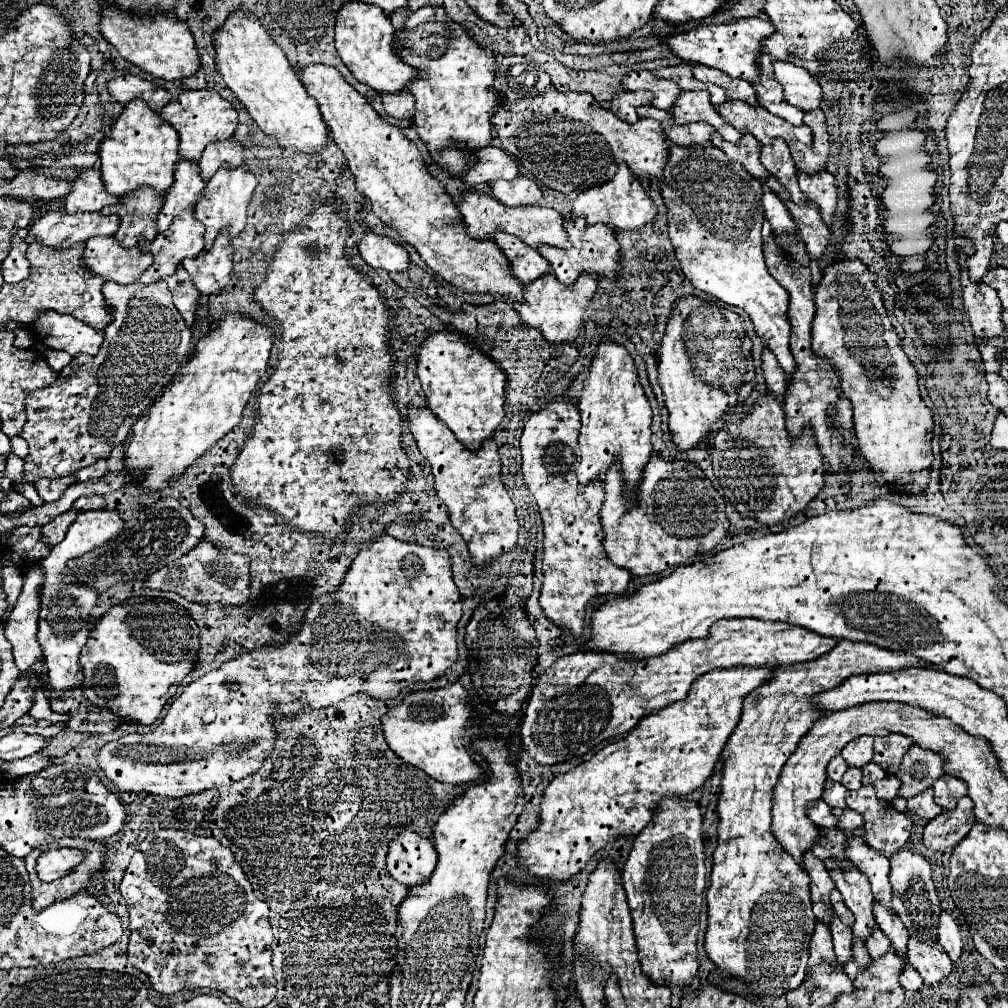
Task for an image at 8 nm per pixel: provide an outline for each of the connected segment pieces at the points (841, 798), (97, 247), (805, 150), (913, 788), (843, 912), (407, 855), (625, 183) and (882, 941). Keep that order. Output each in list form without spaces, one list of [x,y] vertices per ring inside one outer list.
[[[827,779],[825,781],[825,789],[823,789],[823,801],[829,805],[829,807],[847,807],[845,805],[845,787],[833,779]]]
[[[91,237],[85,243],[83,265],[91,275],[99,275],[103,281],[131,285],[149,269],[151,255],[143,253],[139,247],[123,249],[115,237]]]
[[[827,127],[823,131],[817,131],[817,133],[821,133],[821,135],[815,137],[813,147],[803,147],[801,143],[789,143],[789,149],[791,149],[791,155],[793,155],[795,167],[801,173],[807,173],[807,175],[815,175],[815,173],[827,169],[829,155],[831,155]]]
[[[913,745],[905,757],[903,757],[903,765],[897,773],[897,777],[901,779],[901,789],[899,795],[909,799],[911,795],[917,795],[921,791],[925,791],[927,787],[933,785],[935,779],[939,779],[943,775],[943,759],[939,753],[921,749],[919,745]]]
[[[833,891],[833,893],[831,893],[831,901],[833,901],[833,909],[835,909],[837,917],[839,917],[847,927],[853,927],[855,917],[853,917],[853,913],[849,911],[849,907],[843,903],[843,899],[841,899],[841,893],[839,893],[839,891]]]
[[[403,831],[389,843],[387,869],[395,881],[405,887],[425,883],[431,877],[431,871],[437,863],[437,851],[431,839]]]
[[[619,165],[619,171],[611,181],[607,181],[599,187],[591,187],[591,189],[583,191],[575,199],[571,217],[573,219],[583,217],[589,225],[591,223],[603,223],[603,225],[611,227],[613,231],[633,231],[633,229],[641,229],[643,225],[653,223],[655,217],[657,217],[657,209],[655,209],[655,203],[647,197],[643,185],[629,171],[629,167]]]
[[[879,927],[873,929],[873,933],[871,933],[871,937],[867,939],[865,945],[867,945],[867,949],[869,949],[871,959],[881,959],[881,955],[885,955],[885,953],[891,949],[889,939],[883,935],[883,931],[881,931]]]

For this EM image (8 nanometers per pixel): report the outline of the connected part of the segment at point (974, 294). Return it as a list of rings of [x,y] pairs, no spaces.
[[[961,265],[961,289],[963,289],[963,303],[973,327],[975,341],[981,343],[985,339],[1007,335],[1007,329],[1003,327],[1001,321],[1003,307],[999,303],[997,293],[985,283],[981,283],[979,287],[977,283],[971,283],[965,265]]]

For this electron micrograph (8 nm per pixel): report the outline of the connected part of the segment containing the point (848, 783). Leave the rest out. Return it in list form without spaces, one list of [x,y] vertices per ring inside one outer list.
[[[849,767],[849,769],[845,771],[841,783],[843,783],[847,789],[859,789],[859,787],[861,787],[861,777],[863,777],[861,769],[853,769],[853,767]]]

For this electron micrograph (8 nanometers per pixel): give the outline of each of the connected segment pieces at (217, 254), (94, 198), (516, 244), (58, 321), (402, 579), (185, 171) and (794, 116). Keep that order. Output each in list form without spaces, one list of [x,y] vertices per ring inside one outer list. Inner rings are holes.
[[[223,229],[209,251],[201,251],[197,259],[183,259],[183,269],[191,275],[193,285],[201,295],[217,295],[231,281],[231,243],[227,241],[227,231]]]
[[[83,171],[75,183],[71,193],[65,197],[65,211],[67,213],[93,213],[101,211],[105,205],[115,205],[115,197],[107,195],[101,173],[99,171]]]
[[[499,233],[495,237],[495,243],[501,247],[505,257],[509,259],[517,279],[523,285],[529,285],[535,279],[551,273],[551,265],[547,263],[547,259],[543,259],[541,253],[531,251],[531,247],[523,245],[521,239],[517,239],[513,235],[507,235],[507,233]]]
[[[41,311],[33,321],[33,327],[45,347],[67,351],[71,357],[81,353],[95,355],[103,343],[101,329],[93,329],[71,315],[61,315],[55,311]]]
[[[389,535],[377,537],[369,547],[361,549],[353,561],[353,565],[349,567],[341,587],[337,593],[331,595],[323,595],[319,599],[315,599],[315,603],[311,603],[311,609],[305,615],[303,627],[297,635],[293,635],[289,639],[289,643],[285,643],[283,647],[263,647],[261,651],[253,651],[247,655],[241,655],[237,659],[231,659],[227,663],[223,663],[223,667],[219,667],[213,673],[203,675],[201,679],[185,685],[183,693],[179,697],[173,699],[171,709],[167,713],[167,717],[159,723],[159,727],[153,733],[147,735],[125,735],[121,737],[121,741],[111,741],[107,745],[103,745],[97,751],[97,763],[103,769],[103,773],[109,773],[109,781],[113,781],[117,785],[117,789],[121,791],[135,791],[135,793],[153,793],[153,795],[161,795],[161,797],[183,797],[189,793],[199,793],[205,791],[209,787],[221,787],[221,785],[229,785],[233,781],[239,781],[251,773],[255,773],[261,767],[261,761],[271,753],[273,749],[273,741],[275,741],[275,731],[271,725],[271,715],[275,713],[273,703],[279,703],[281,713],[283,715],[295,715],[299,713],[305,705],[311,705],[315,709],[321,707],[329,707],[339,703],[341,699],[353,695],[353,693],[365,693],[371,695],[373,699],[395,699],[403,689],[415,685],[415,683],[429,683],[435,681],[439,677],[445,675],[445,671],[457,661],[459,655],[459,647],[457,647],[457,623],[461,619],[461,595],[453,583],[453,575],[451,575],[451,559],[447,555],[445,549],[439,547],[421,547],[421,545],[413,545],[413,543],[403,543],[399,539],[393,539]],[[227,681],[237,681],[239,689],[231,691]],[[207,709],[213,709],[217,713],[217,719],[213,723],[203,723],[203,713]]]
[[[179,159],[175,167],[175,183],[165,195],[165,205],[157,215],[157,231],[163,233],[171,227],[173,219],[183,209],[193,209],[199,195],[203,195],[205,181],[199,177],[199,167],[195,161]]]
[[[763,53],[759,57],[759,67],[761,67],[761,81],[755,87],[757,91],[757,101],[771,111],[777,117],[783,117],[785,121],[793,123],[793,125],[803,125],[803,111],[799,111],[797,107],[789,105],[783,99],[783,87],[779,87],[779,81],[775,81],[775,75],[771,71],[771,55]]]

